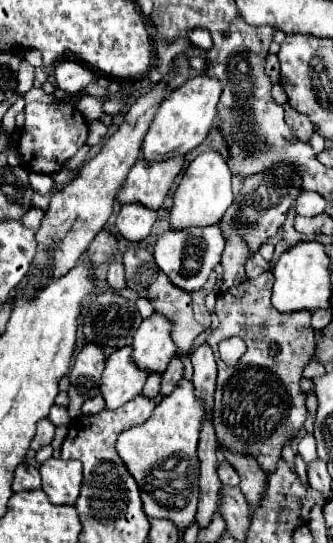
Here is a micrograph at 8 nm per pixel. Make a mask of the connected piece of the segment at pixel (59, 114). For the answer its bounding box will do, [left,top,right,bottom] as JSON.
[19,102,87,174]

